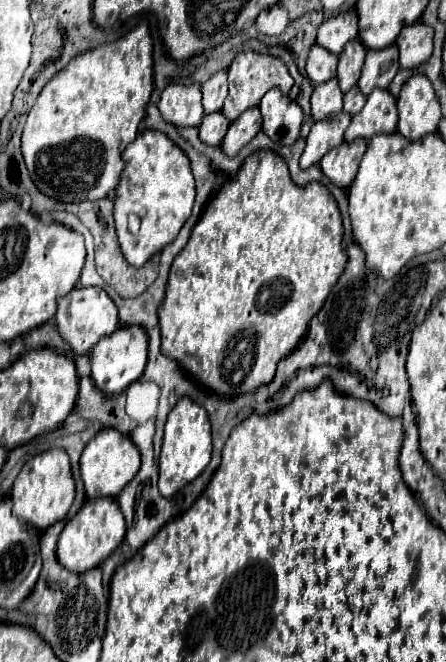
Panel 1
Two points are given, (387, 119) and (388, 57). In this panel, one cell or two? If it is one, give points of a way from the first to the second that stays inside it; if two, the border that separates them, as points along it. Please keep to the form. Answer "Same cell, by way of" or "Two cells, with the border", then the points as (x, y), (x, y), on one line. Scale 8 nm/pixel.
Two cells, with the border (366, 97), (370, 96), (374, 89), (388, 89)

